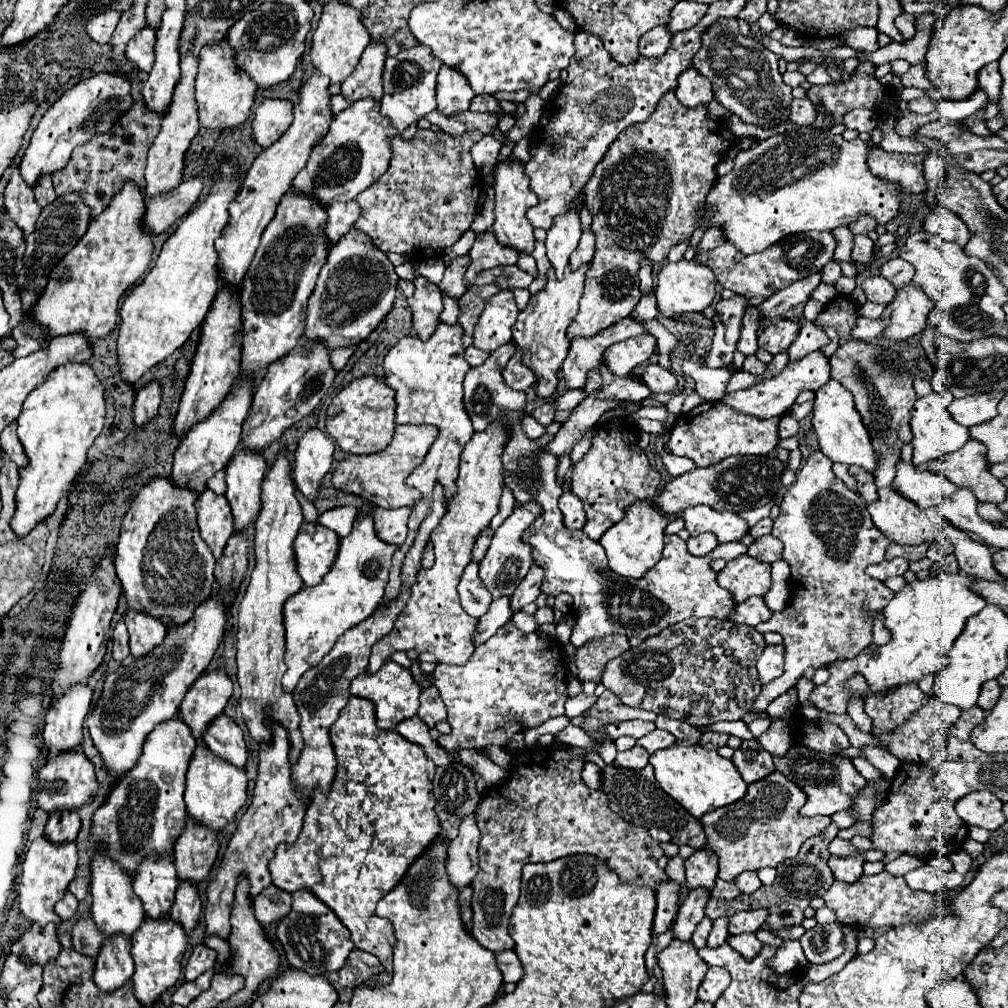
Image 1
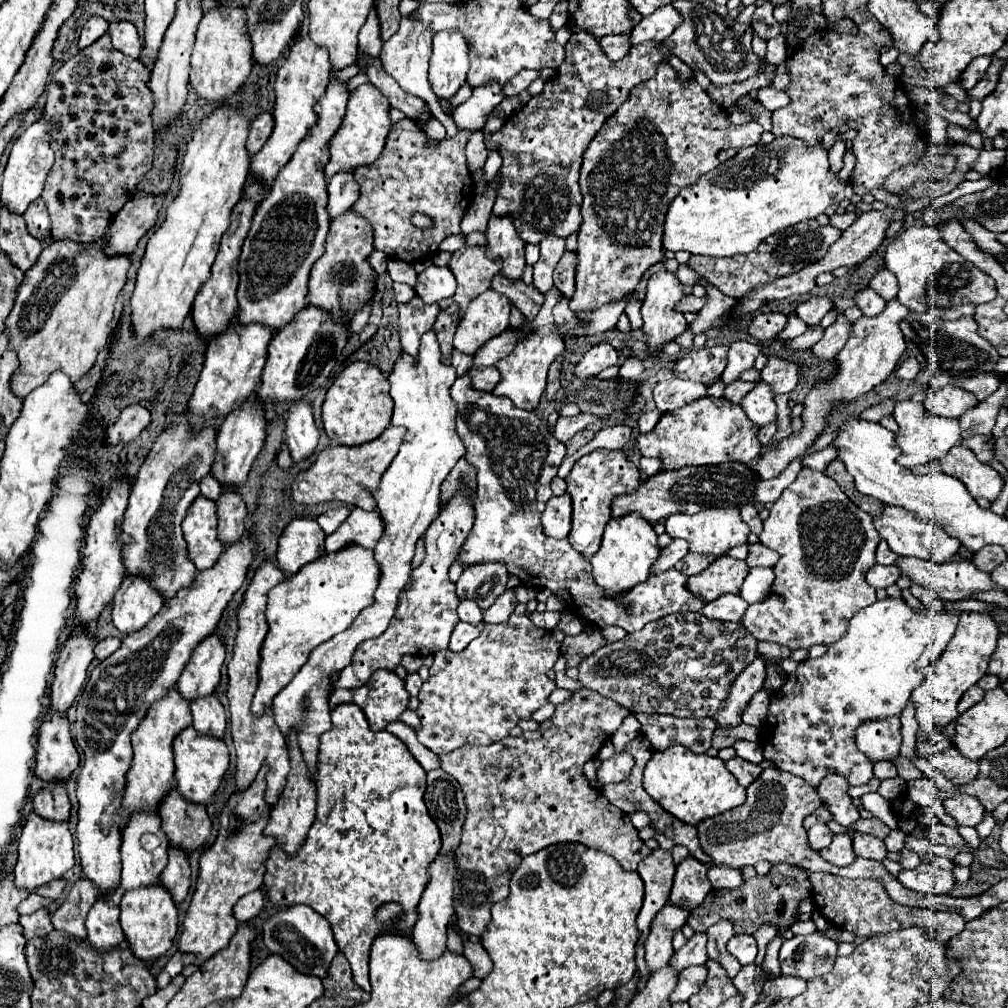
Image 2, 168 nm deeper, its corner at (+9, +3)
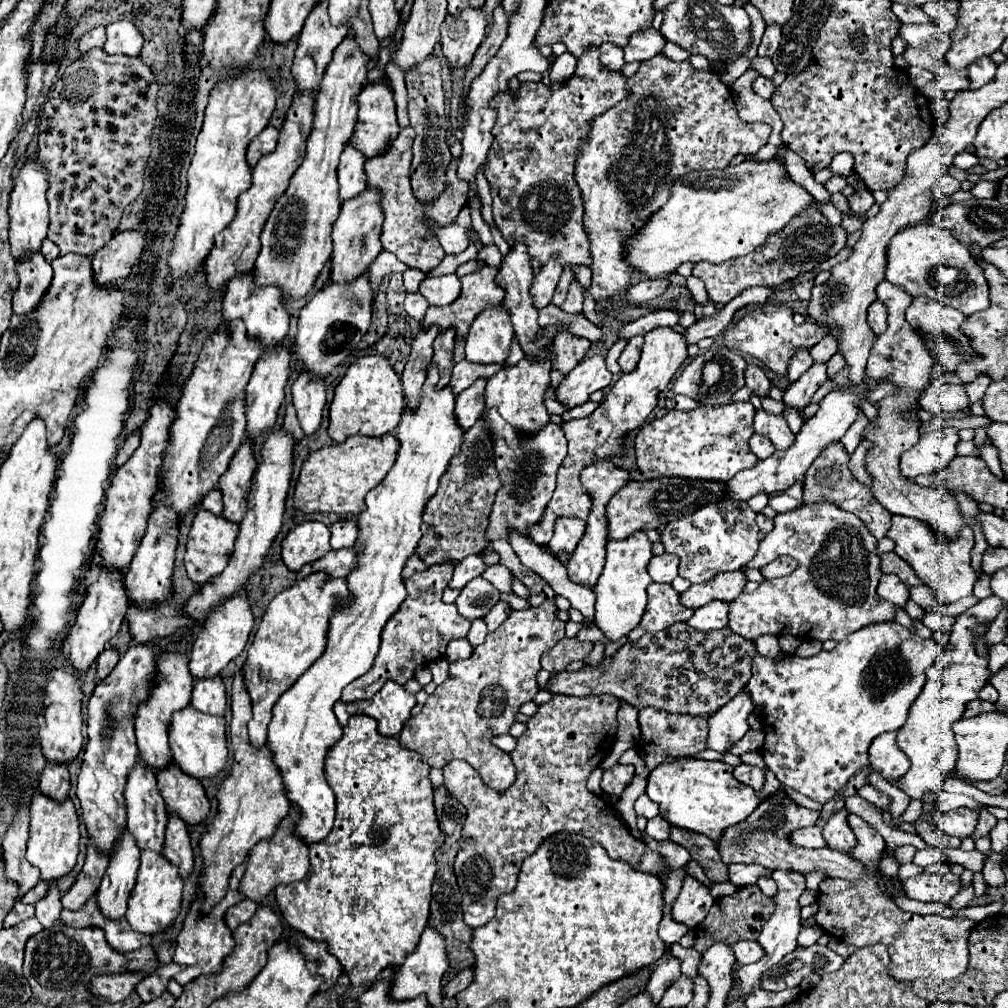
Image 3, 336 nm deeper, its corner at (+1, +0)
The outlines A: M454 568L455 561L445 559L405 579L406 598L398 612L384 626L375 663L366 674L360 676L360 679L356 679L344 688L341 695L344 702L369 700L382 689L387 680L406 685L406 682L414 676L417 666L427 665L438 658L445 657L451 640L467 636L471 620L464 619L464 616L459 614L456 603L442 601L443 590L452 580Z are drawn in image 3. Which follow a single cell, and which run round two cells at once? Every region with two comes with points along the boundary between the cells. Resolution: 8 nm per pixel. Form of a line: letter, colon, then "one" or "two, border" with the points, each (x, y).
A: one

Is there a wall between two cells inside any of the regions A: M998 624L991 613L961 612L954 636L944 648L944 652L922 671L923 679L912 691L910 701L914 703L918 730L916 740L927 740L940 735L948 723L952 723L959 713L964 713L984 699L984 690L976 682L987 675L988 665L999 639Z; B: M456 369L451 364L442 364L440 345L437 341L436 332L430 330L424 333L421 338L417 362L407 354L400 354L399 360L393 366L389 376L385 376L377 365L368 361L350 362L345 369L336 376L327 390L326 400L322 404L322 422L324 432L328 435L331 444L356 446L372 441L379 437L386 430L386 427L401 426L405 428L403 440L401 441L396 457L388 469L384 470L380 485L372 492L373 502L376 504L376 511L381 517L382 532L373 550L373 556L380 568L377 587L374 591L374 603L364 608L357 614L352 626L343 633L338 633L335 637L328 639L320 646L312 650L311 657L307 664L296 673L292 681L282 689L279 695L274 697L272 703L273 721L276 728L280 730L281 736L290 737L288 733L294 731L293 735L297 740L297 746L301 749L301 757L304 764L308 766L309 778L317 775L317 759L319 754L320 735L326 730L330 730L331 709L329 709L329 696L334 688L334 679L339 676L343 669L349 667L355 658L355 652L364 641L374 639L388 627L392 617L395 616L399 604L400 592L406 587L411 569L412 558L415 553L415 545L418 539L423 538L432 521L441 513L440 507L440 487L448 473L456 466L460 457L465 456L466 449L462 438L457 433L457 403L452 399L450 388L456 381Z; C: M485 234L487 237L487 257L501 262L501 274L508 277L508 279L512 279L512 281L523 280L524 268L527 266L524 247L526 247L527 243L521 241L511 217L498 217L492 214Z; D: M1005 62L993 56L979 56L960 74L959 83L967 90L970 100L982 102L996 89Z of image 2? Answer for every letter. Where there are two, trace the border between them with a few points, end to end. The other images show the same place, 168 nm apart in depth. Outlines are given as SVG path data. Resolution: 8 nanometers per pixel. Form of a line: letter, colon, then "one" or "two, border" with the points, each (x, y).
A: two, border (975, 685), (970, 686), (957, 702), (956, 709), (959, 712)
B: two, border (387, 377), (389, 382), (388, 392), (392, 399), (391, 424)
C: one
D: two, border (993, 57), (992, 62), (985, 70), (984, 76), (967, 90)

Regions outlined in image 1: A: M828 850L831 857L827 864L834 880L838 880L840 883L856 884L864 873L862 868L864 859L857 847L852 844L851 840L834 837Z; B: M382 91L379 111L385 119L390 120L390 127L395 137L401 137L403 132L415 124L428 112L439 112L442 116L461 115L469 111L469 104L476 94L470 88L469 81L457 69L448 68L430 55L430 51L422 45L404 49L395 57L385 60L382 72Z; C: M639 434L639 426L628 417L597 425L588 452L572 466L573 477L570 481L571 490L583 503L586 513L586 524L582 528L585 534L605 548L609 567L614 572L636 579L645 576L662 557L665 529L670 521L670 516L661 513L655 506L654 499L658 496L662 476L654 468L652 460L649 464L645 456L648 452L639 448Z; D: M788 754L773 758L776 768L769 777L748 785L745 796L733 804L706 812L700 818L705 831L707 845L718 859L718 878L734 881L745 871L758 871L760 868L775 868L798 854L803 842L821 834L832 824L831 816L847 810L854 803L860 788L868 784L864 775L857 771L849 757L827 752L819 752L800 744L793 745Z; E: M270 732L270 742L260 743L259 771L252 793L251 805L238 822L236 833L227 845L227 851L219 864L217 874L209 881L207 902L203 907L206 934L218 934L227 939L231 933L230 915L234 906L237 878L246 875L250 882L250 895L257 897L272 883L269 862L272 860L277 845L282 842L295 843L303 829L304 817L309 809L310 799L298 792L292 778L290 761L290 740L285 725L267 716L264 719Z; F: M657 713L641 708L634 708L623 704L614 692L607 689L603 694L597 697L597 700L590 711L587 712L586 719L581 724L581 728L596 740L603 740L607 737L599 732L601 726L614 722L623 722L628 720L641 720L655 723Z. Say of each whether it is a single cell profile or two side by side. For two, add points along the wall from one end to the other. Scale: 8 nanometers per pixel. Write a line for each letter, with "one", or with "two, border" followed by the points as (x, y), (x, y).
A: two, border (858, 852), (848, 857), (831, 855)
B: two, border (442, 65), (437, 72), (435, 82), (436, 110)
C: two, border (653, 499), (636, 499), (624, 511), (623, 517), (613, 523), (598, 540)
D: two, border (776, 771), (781, 771), (803, 792), (805, 800), (799, 809), (801, 815), (830, 817)
E: one
F: one

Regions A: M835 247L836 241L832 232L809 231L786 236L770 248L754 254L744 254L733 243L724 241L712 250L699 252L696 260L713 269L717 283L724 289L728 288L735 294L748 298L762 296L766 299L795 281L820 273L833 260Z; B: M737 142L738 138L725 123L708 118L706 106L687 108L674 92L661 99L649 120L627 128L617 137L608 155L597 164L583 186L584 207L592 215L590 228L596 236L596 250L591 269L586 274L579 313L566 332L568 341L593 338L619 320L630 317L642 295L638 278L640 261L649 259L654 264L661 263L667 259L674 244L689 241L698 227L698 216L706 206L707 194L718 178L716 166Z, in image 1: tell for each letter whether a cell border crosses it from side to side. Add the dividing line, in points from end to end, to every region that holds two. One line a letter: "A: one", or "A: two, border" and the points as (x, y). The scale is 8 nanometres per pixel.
A: one
B: one

